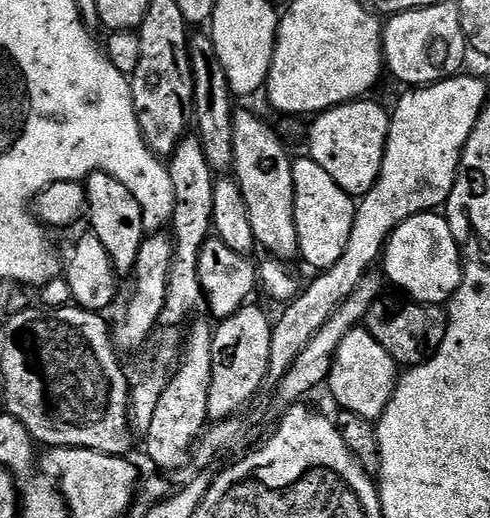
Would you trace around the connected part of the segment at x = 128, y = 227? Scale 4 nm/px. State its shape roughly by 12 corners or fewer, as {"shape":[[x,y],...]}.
{"shape":[[110,174],[83,182],[88,229],[119,272],[147,236],[143,208]]}

